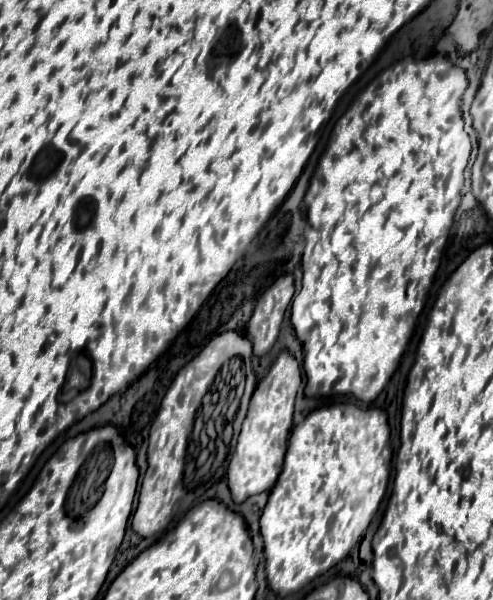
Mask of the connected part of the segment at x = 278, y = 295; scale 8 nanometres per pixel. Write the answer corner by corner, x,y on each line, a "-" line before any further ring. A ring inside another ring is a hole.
279,276
257,300
253,314
247,322
247,332
253,342
253,354
263,356
277,340
285,310
293,298
293,276

